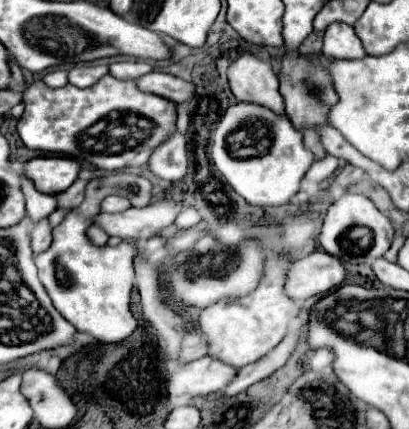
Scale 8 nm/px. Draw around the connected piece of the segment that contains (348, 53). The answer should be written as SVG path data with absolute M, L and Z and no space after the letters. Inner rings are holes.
M332 22L324 32L324 46L322 52L332 58L362 58L366 52L362 48L360 38L356 36L354 28L344 22Z

